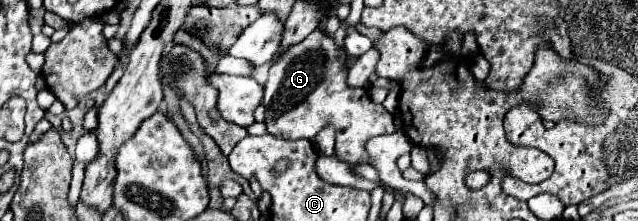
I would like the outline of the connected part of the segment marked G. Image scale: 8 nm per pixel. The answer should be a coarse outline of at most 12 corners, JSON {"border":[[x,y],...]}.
{"border":[[323,29],[269,67],[271,135],[315,139],[369,163],[395,133],[369,91],[347,85],[347,51]]}

